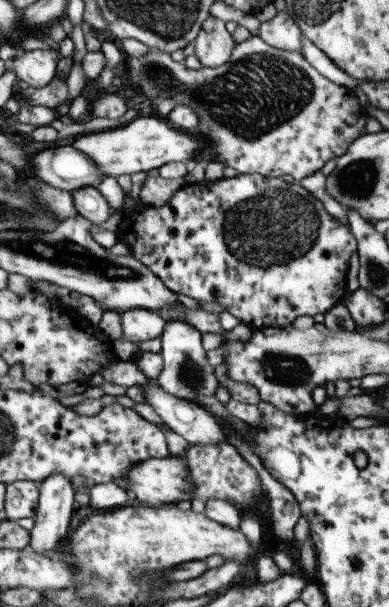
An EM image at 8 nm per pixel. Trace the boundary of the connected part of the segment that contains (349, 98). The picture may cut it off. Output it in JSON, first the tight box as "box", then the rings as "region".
{"box":[125,35,369,182],"region":[[[252,35],[236,44],[231,57],[216,68],[192,70],[184,62],[174,61],[170,54],[159,50],[149,50],[139,58],[125,56],[125,61],[127,83],[137,84],[141,93],[156,102],[172,98],[176,105],[191,107],[199,117],[197,131],[215,155],[213,162],[231,167],[239,174],[259,173],[265,178],[290,175],[295,182],[300,182],[321,170],[329,159],[345,155],[351,143],[367,133],[366,121],[369,115],[352,90],[323,77],[305,59],[302,51],[271,47],[259,36]]]}

